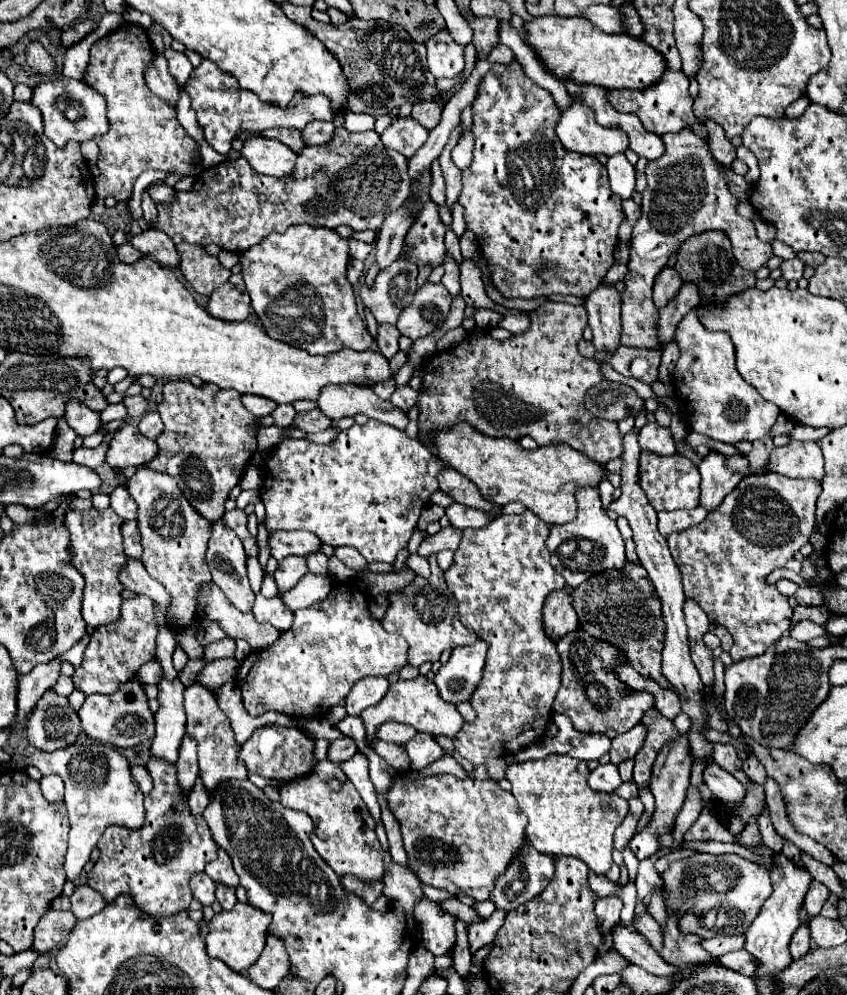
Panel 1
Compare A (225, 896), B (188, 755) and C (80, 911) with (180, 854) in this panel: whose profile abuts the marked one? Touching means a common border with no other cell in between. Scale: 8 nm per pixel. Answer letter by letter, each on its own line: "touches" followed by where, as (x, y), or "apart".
A: apart
B: touches (177, 778)
C: touches (98, 892)

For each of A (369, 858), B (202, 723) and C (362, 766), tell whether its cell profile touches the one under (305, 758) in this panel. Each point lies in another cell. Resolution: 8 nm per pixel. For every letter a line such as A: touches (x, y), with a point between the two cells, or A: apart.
A: touches (301, 776)
B: touches (241, 760)
C: apart

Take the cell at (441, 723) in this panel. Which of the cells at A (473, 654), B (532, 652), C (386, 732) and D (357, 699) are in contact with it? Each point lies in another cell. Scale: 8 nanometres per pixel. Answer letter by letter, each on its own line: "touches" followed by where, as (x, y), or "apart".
A: touches (441, 696)
B: touches (459, 730)
C: touches (396, 722)
D: touches (377, 702)

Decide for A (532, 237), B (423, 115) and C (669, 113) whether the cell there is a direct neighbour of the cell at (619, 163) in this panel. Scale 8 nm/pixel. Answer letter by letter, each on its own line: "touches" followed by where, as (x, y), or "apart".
A: touches (609, 184)
B: apart
C: apart

